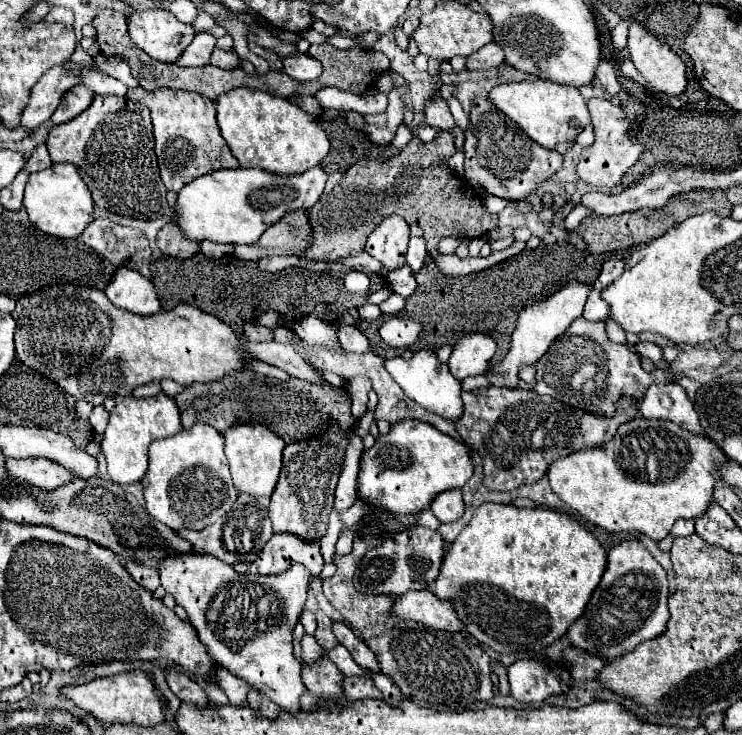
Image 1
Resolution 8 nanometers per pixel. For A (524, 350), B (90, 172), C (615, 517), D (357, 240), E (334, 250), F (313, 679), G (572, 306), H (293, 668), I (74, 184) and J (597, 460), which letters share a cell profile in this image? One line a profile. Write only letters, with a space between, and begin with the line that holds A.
A G
B
C J
D E
F
H
I

